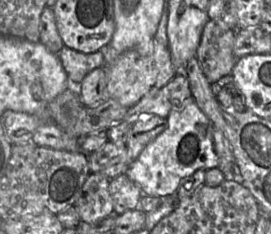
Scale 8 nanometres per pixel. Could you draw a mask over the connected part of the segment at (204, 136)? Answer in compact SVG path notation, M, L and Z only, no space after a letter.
M193 97L180 108L172 109L167 126L129 164L125 174L142 190L142 195L165 197L174 195L182 181L199 169L218 167L219 161L213 146L213 124L200 110Z

